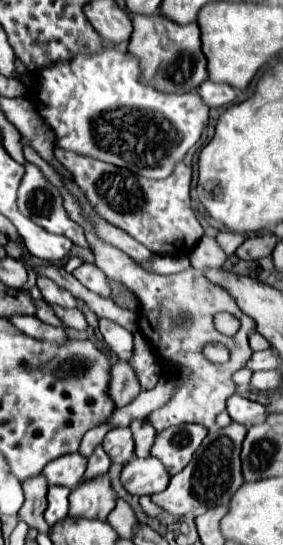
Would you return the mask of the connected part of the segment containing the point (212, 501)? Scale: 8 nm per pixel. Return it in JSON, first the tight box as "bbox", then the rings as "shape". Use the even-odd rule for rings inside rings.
{"bbox":[152,423,246,517],"shape":[[[230,423],[228,427],[214,427],[208,431],[202,445],[196,449],[192,461],[170,479],[168,487],[156,495],[152,495],[152,503],[162,507],[166,513],[182,517],[186,513],[196,513],[200,509],[210,509],[218,505],[228,505],[232,495],[244,483],[242,463],[240,463],[240,447],[246,435],[246,427],[240,423]]]}

